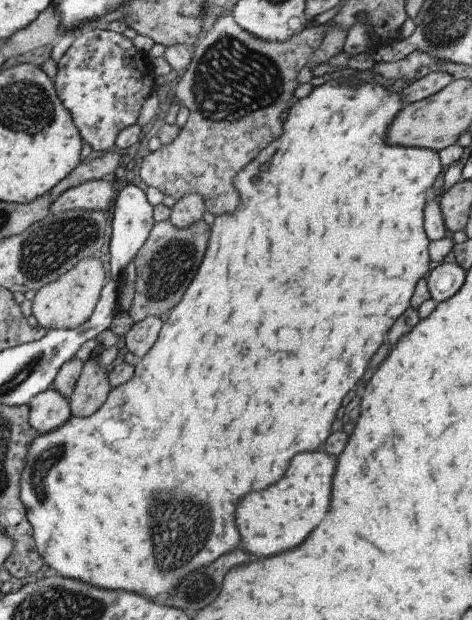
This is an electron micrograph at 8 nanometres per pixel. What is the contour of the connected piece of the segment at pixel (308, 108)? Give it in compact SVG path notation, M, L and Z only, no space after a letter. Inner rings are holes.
M345 71L317 80L305 97L289 107L279 139L271 141L259 151L255 161L247 163L243 171L234 175L232 184L239 193L239 205L235 213L214 217L196 274L179 303L162 322L155 343L134 366L133 377L110 388L101 407L91 415L82 418L70 415L59 427L37 434L29 442L18 481L18 496L32 529L36 551L45 565L53 567L57 574L101 589L131 591L151 599L159 594L170 594L169 589L185 573L231 551L239 541L239 533L233 525L233 509L239 495L251 489L265 489L283 475L295 453L315 451L325 441L341 399L361 379L363 367L367 367L369 357L381 345L385 331L393 325L391 321L409 307L417 279L425 277L432 266L427 251L429 240L421 223L425 191L437 179L442 165L436 151L383 141L392 119L405 105L399 98L401 91L390 91L370 79L347 85L345 77L348 76L351 76L349 71ZM261 163L269 165L261 171Z

